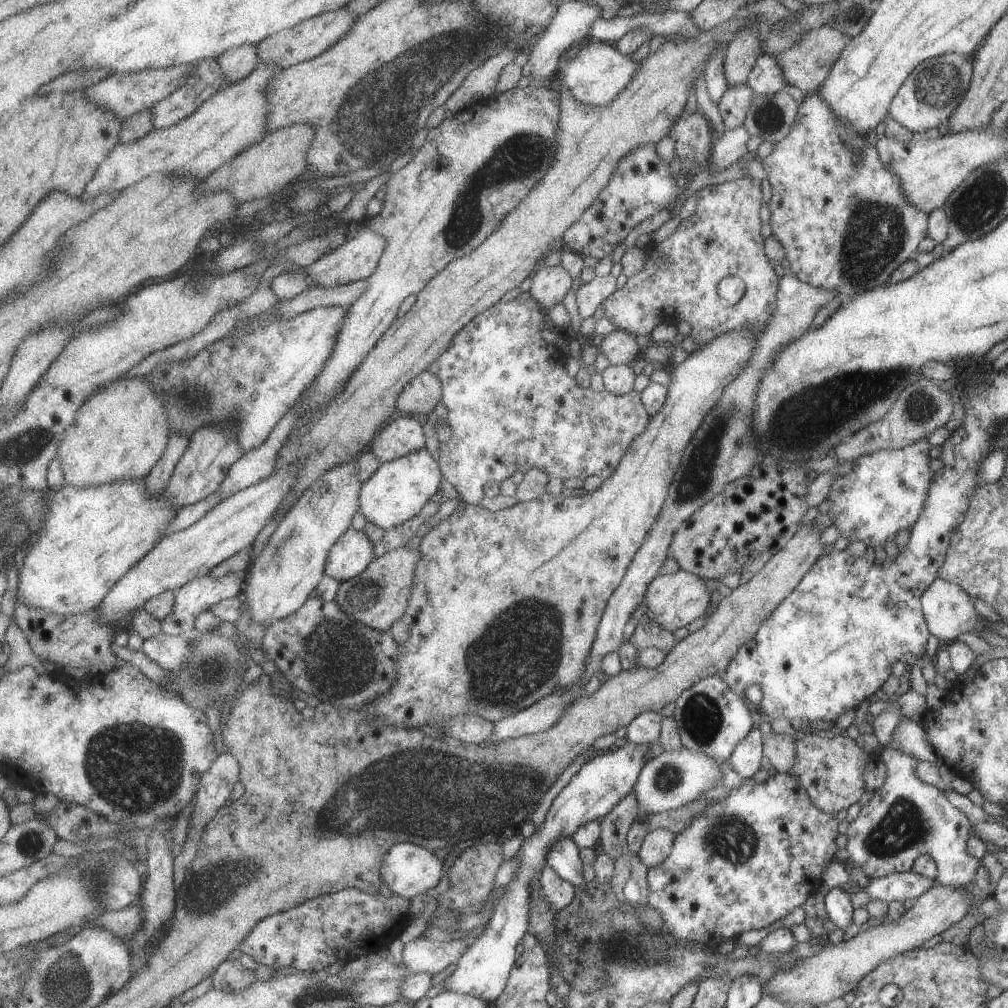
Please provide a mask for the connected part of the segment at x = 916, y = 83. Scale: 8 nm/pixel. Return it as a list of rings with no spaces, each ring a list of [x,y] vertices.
[[[944,54],[924,60],[913,67],[897,89],[891,99],[888,115],[912,133],[923,134],[930,128],[937,128],[937,124],[948,120],[961,102],[969,86],[971,74],[972,63],[968,56]]]

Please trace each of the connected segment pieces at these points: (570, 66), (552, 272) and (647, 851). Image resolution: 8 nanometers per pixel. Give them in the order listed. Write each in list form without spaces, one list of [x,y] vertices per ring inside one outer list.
[[[589,40],[589,44],[581,48],[576,57],[567,62],[563,70],[555,72],[551,81],[559,87],[567,87],[572,93],[572,101],[574,102],[604,107],[617,96],[618,92],[621,92],[621,89],[624,89],[630,83],[639,67],[639,61],[635,61],[633,58],[627,57],[627,55],[622,55],[613,44],[606,43],[605,41]]]
[[[539,265],[530,278],[531,296],[545,312],[561,303],[572,280],[560,265],[554,267]]]
[[[653,829],[643,837],[636,855],[647,869],[665,860],[671,852],[673,837],[674,834],[665,829]]]

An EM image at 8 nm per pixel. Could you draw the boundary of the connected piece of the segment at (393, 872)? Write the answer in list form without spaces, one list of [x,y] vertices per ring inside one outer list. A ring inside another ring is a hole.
[[[393,844],[381,857],[378,870],[380,882],[383,882],[393,895],[403,897],[408,901],[413,896],[423,894],[429,888],[433,888],[443,874],[441,862],[432,853],[414,844]]]

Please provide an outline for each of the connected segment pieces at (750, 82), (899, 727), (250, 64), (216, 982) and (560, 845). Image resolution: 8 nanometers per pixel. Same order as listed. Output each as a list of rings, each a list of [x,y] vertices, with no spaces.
[[[759,54],[745,83],[754,93],[760,95],[772,95],[787,90],[789,87],[777,61],[772,56],[765,54]]]
[[[903,716],[892,730],[891,742],[887,747],[902,750],[919,761],[935,763],[938,759],[934,748],[928,743],[923,726]]]
[[[249,43],[228,48],[217,59],[228,76],[227,83],[235,83],[236,80],[244,79],[261,62],[256,53],[256,45]]]
[[[228,960],[214,972],[213,988],[236,993],[255,982],[255,972],[247,969],[238,960]]]
[[[571,837],[557,839],[545,855],[545,864],[550,866],[558,877],[569,882],[574,887],[583,884],[582,862],[578,846]]]

